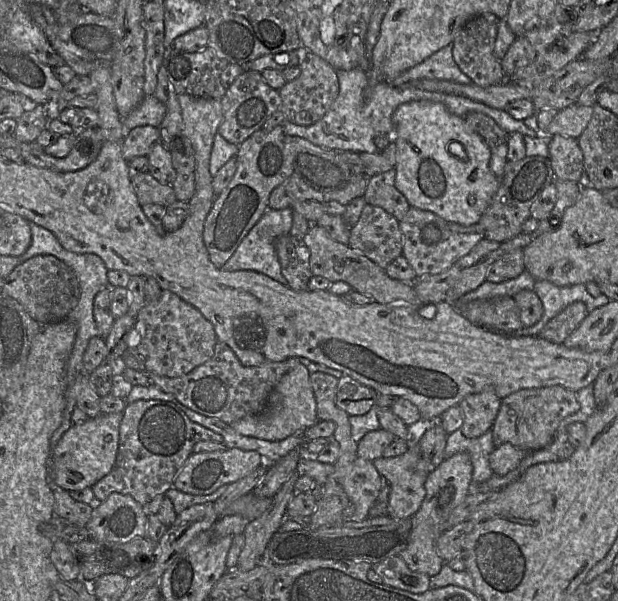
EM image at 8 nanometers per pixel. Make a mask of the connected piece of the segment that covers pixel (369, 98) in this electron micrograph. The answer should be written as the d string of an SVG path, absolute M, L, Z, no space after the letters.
M354 68L349 71L336 70L336 75L339 83L338 95L325 115L310 126L296 125L284 120L281 126L285 134L300 137L323 149L373 154L378 151L374 144L376 136L379 134L393 135L392 116L399 105L409 101L428 100L444 104L450 113L461 117L468 112L483 113L492 118L508 134L517 132L529 137L536 136L536 133L526 127L523 121L514 119L506 111L491 108L466 97L415 88L401 88L391 85L390 82L372 82L368 71L362 68Z

